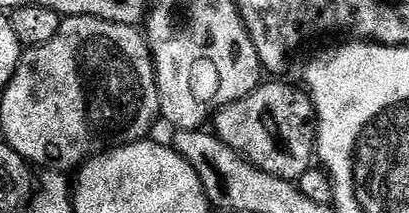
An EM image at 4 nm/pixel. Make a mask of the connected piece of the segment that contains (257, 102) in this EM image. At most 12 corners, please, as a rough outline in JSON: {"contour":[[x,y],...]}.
{"contour":[[267,82],[216,114],[219,139],[288,180],[310,168],[315,103]]}

